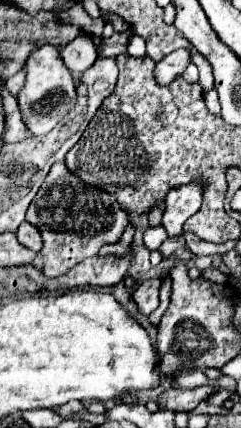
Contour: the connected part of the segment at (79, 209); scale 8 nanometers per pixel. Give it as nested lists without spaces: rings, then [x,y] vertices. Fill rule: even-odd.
[[[64,162],[52,166],[26,212],[26,220],[42,232],[42,272],[48,278],[66,274],[78,262],[96,256],[106,242],[118,242],[128,226],[128,214],[118,206],[118,202],[114,202],[114,196],[102,194],[102,190],[92,190],[92,186],[78,182],[78,178],[64,168]]]

